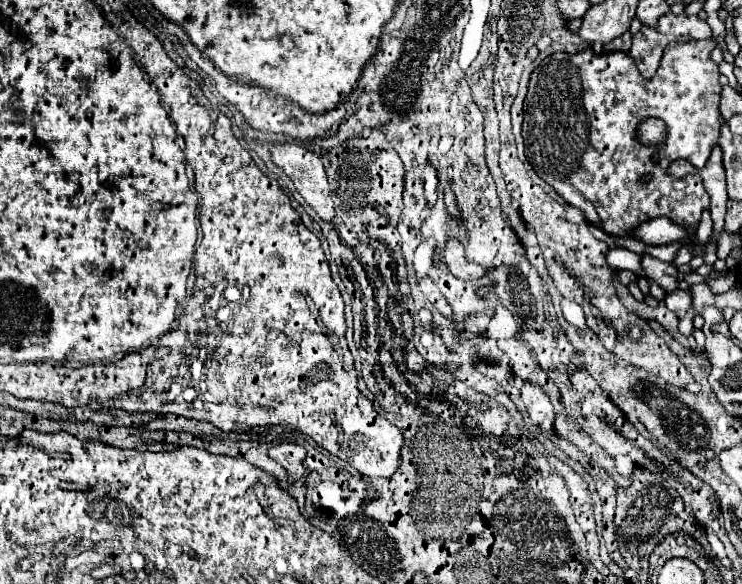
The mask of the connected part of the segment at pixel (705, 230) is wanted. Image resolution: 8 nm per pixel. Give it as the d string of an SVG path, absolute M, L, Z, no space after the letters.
M704 211L701 220L698 224L696 232L696 240L700 246L703 246L713 234L713 221L711 219L710 211Z

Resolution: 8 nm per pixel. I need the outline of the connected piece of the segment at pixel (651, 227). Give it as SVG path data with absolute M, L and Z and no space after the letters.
M653 219L637 227L631 235L631 239L637 239L645 245L669 245L675 241L681 241L687 237L687 229L681 225L673 225L669 219Z

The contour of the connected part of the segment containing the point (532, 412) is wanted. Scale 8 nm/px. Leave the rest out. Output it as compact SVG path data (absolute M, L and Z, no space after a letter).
M525 383L525 385L521 387L521 399L523 399L525 407L527 407L529 419L531 419L535 425L541 427L545 419L547 419L547 421L553 421L553 417L555 417L553 407L551 407L547 395L545 395L539 387L535 387L535 385L531 385L531 383Z

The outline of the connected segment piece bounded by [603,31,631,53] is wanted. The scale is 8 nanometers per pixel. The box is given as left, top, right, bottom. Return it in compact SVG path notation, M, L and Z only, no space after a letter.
M627 31L627 33L623 33L623 35L619 37L619 41L611 41L609 45L605 45L605 47L603 47L603 53L613 53L613 51L623 51L623 53L627 53L627 51L629 51L629 45L631 45L631 33Z

